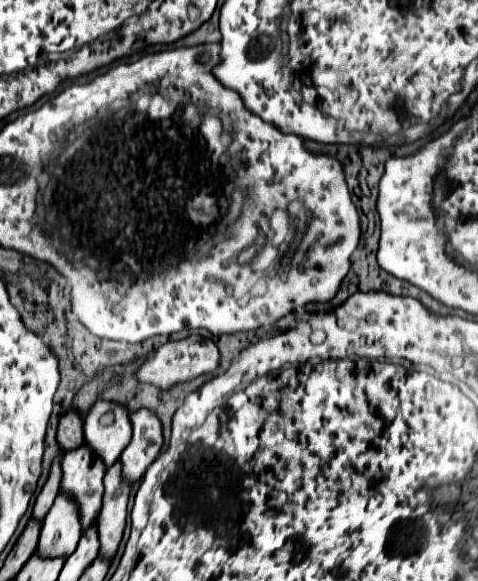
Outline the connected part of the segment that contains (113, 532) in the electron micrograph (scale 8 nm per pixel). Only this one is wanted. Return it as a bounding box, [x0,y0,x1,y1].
[97,460,129,558]

